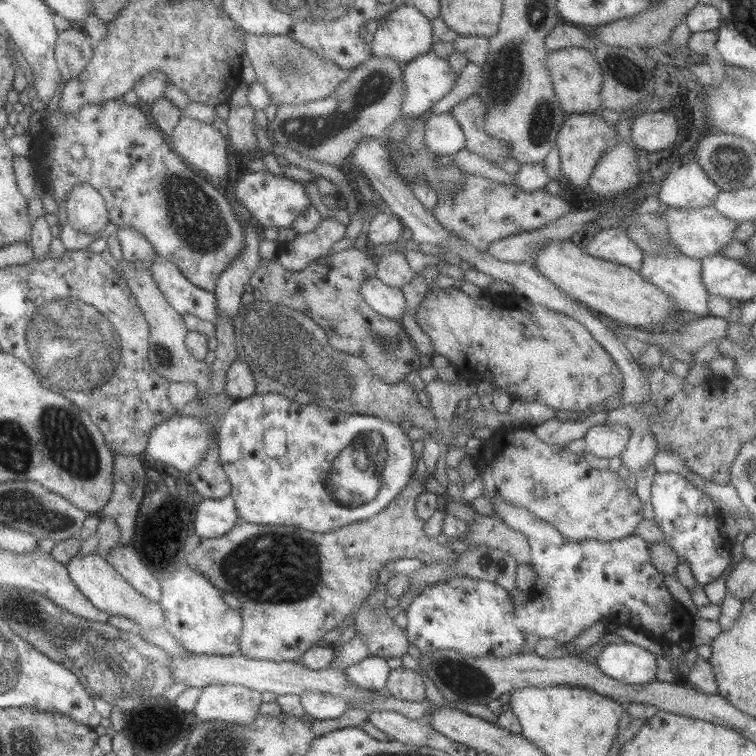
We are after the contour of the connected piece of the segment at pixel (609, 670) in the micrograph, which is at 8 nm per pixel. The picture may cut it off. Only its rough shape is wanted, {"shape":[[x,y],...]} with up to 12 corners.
{"shape":[[607,643],[596,666],[629,685],[656,681],[656,655]]}

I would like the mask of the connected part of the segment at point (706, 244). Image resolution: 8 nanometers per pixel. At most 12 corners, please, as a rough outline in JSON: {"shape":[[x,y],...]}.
{"shape":[[659,204],[669,238],[695,260],[722,254],[737,221],[712,206]]}

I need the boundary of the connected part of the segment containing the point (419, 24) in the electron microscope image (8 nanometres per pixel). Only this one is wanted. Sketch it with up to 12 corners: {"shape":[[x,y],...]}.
{"shape":[[412,4],[379,20],[372,56],[404,66],[437,43]]}

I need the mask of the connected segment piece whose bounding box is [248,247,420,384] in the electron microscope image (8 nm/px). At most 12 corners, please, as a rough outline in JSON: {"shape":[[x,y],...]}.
{"shape":[[351,247],[299,272],[260,259],[255,301],[288,306],[393,384],[417,370],[400,322],[360,286],[374,259]]}

